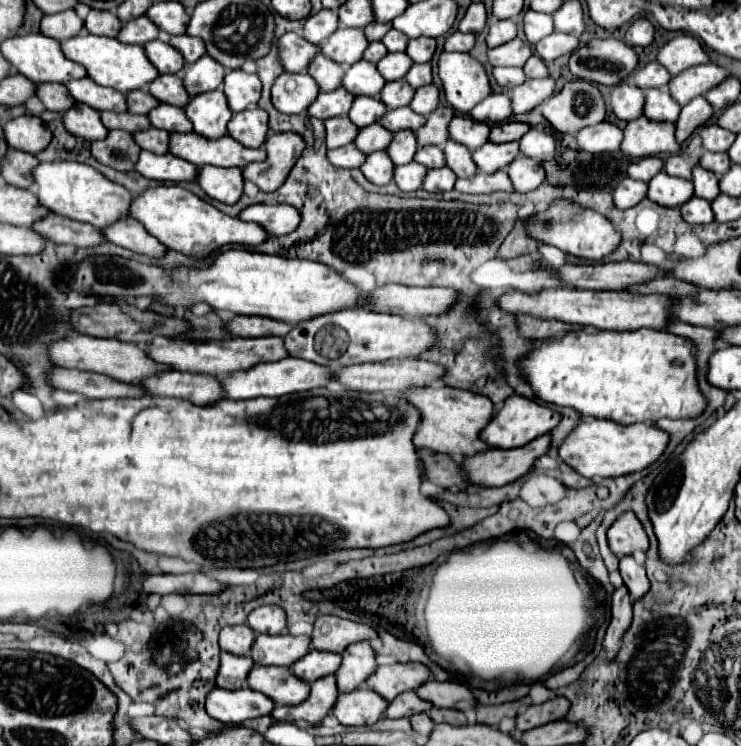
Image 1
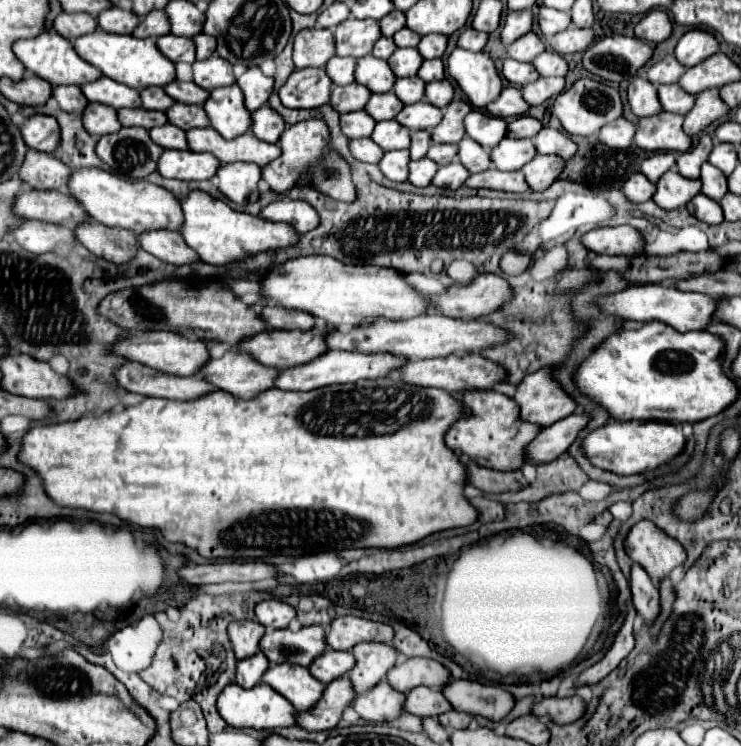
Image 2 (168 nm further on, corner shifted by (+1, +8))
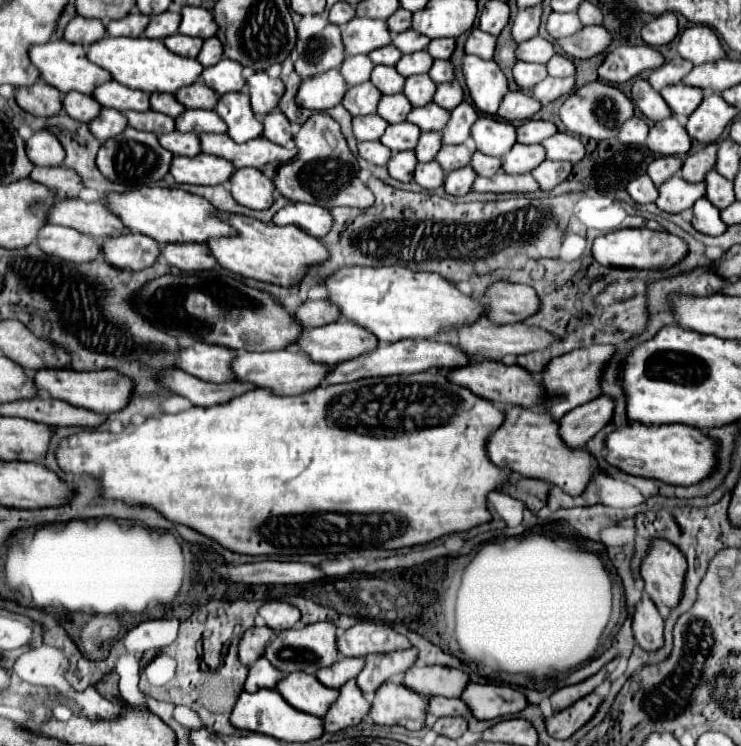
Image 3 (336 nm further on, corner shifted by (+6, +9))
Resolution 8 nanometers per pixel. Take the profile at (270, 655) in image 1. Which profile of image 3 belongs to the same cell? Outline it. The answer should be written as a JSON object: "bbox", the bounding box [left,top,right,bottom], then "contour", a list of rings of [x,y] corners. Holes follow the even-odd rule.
{"bbox":[265,621,339,675],"contour":[[[321,621],[321,623],[311,623],[303,629],[285,629],[275,635],[275,639],[267,645],[265,657],[271,661],[273,667],[281,669],[283,673],[293,673],[293,671],[303,671],[313,675],[321,667],[329,667],[339,661],[339,651],[337,651],[337,635],[335,635],[335,625],[331,621]]]}

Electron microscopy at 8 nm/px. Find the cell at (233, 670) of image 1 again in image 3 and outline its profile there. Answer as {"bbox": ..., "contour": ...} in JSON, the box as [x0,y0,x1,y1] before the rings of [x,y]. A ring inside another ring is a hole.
{"bbox":[245,657,285,693],"contour":[[[261,657],[253,667],[249,667],[245,691],[255,693],[259,689],[275,689],[283,677],[285,675],[281,671],[277,671],[265,657]]]}

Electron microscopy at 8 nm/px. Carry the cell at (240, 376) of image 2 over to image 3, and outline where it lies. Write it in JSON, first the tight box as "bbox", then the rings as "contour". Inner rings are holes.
{"bbox":[233,351,333,395],"contour":[[[243,351],[233,361],[233,371],[237,373],[237,381],[249,381],[257,387],[269,387],[275,393],[287,393],[287,395],[303,395],[307,391],[313,391],[323,385],[325,377],[333,371],[333,365],[313,361],[307,353],[297,351],[265,351],[265,353],[249,353]]]}

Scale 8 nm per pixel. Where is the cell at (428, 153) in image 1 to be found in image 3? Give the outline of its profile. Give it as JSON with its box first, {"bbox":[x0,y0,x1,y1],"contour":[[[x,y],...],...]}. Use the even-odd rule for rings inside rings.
{"bbox":[435,145,473,173],"contour":[[[443,145],[441,153],[437,153],[435,161],[449,173],[453,169],[469,165],[471,155],[473,155],[473,149],[467,145]]]}

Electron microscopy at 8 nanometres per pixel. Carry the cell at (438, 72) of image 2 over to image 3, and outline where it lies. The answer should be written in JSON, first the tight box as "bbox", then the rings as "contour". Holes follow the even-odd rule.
{"bbox":[429,61,455,85],"contour":[[[435,61],[431,71],[429,71],[429,77],[439,85],[439,83],[449,83],[449,81],[455,81],[455,67],[451,61]]]}

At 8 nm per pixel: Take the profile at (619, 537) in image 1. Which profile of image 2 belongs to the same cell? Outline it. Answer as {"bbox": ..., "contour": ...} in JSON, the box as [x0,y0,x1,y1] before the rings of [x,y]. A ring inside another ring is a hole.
{"bbox":[624,520,686,580],"contour":[[[640,520],[630,528],[624,550],[656,580],[668,576],[672,568],[686,560],[684,548],[674,538],[662,534],[650,520]]]}

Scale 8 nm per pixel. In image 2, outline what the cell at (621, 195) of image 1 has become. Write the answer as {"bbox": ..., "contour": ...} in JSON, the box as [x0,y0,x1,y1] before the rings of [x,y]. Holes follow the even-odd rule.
{"bbox":[622,172,654,202],"contour":[[[636,172],[636,174],[630,174],[628,180],[622,184],[622,192],[624,196],[630,200],[630,202],[646,202],[652,198],[654,194],[654,186],[644,174]]]}

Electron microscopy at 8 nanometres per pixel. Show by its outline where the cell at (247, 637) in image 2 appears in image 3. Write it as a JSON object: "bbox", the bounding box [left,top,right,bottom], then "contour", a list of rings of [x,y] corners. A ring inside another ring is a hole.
{"bbox":[239,627,273,665],"contour":[[[253,627],[245,631],[245,637],[239,643],[239,657],[243,665],[253,665],[259,657],[263,657],[267,643],[271,641],[273,629],[269,627]]]}

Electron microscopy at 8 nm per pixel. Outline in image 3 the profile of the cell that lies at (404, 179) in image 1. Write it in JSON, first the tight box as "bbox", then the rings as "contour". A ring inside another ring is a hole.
{"bbox":[415,161,445,189],"contour":[[[437,161],[431,163],[417,163],[415,169],[415,181],[423,187],[423,189],[439,189],[445,183],[445,171],[441,169],[441,165],[437,165]]]}

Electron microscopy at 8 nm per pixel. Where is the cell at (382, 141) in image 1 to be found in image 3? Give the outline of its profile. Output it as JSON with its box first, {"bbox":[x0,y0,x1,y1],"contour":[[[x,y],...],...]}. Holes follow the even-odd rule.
{"bbox":[381,121,421,153],"contour":[[[405,121],[405,123],[389,125],[385,135],[381,137],[381,143],[387,145],[393,153],[407,151],[407,149],[415,149],[417,147],[419,135],[421,135],[421,129],[417,125]]]}

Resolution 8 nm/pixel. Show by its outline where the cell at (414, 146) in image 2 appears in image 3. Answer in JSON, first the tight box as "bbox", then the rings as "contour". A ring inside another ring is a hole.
{"bbox":[415,131,443,163],"contour":[[[433,131],[433,133],[423,133],[423,135],[421,135],[421,141],[419,141],[417,149],[415,149],[417,159],[419,159],[421,163],[429,163],[429,161],[433,161],[435,155],[439,153],[441,145],[443,145],[443,141],[441,141],[441,133],[435,133],[435,131]]]}

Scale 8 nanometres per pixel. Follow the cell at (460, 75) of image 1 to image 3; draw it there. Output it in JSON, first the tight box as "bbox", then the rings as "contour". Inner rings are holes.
{"bbox":[463,55,509,115],"contour":[[[465,55],[463,73],[477,109],[487,115],[495,115],[499,109],[499,103],[509,91],[507,77],[499,69],[499,65],[495,61],[483,61],[479,57]]]}

